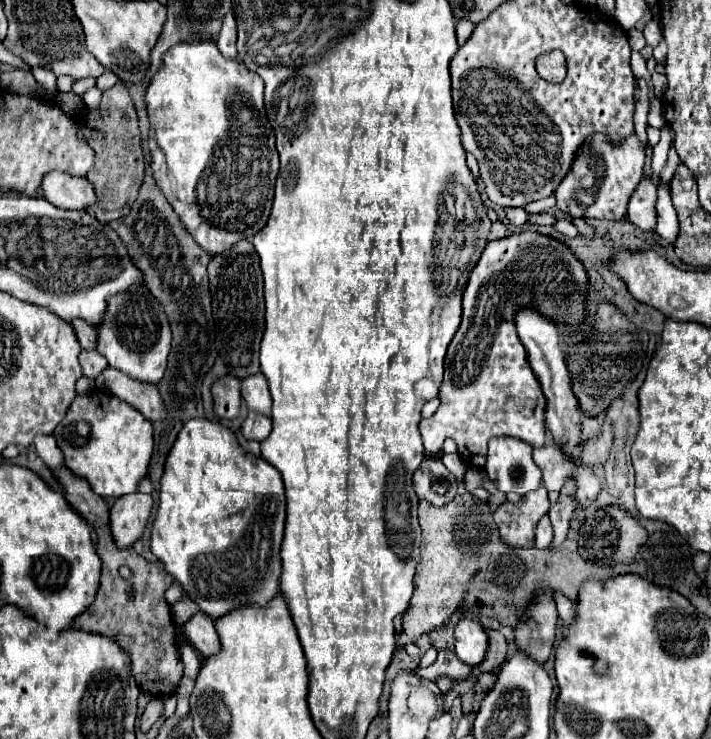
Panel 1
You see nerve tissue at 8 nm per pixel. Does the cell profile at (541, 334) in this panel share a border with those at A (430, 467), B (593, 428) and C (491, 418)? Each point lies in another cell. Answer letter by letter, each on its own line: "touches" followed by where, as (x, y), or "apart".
A: apart
B: touches (579, 434)
C: touches (526, 353)

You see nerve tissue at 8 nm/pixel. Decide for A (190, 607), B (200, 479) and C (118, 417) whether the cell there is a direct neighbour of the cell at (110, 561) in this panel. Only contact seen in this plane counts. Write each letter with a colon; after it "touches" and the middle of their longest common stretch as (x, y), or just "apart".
A: touches (172, 617)
B: touches (166, 569)
C: touches (85, 479)

